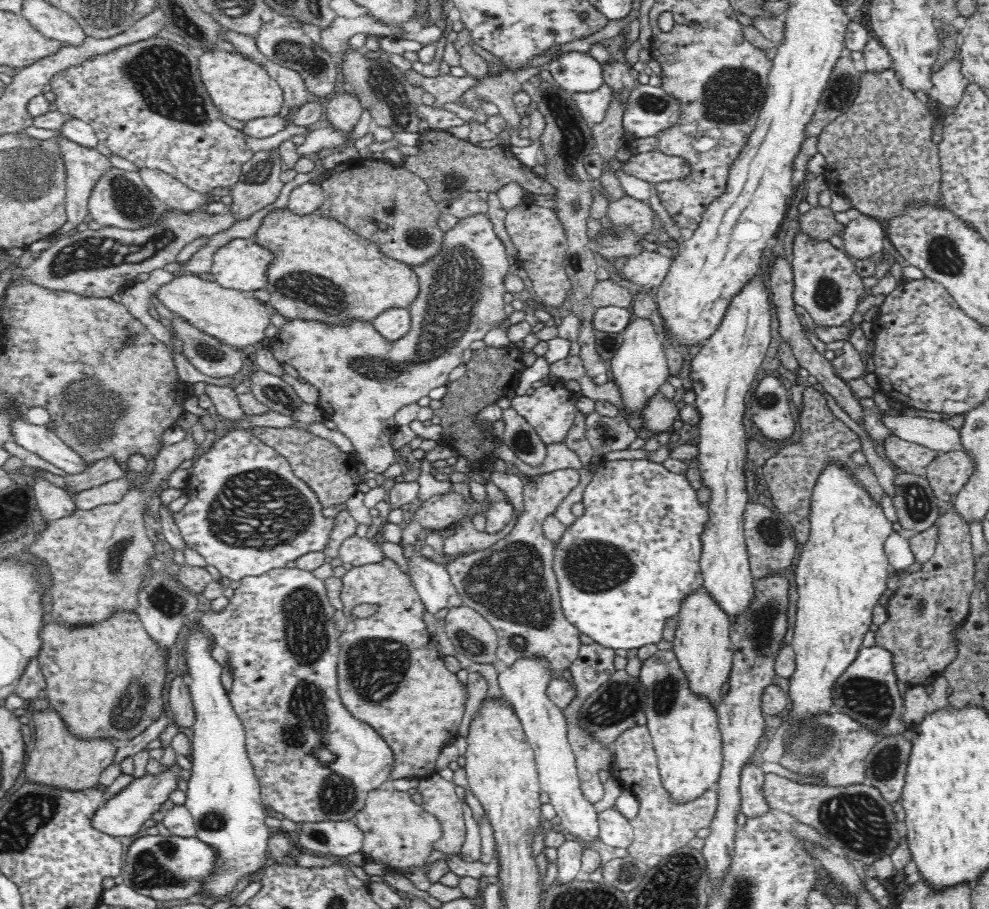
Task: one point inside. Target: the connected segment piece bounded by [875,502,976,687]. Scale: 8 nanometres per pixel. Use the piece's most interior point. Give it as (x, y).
(923, 614)

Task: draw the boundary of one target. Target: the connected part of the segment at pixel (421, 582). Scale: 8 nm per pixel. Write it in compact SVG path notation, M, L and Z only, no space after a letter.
M417 549L408 560L408 567L409 576L427 612L436 616L440 610L450 607L448 598L455 589L445 566L422 556Z

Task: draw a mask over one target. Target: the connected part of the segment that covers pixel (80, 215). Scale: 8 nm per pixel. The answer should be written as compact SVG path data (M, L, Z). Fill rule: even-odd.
M62 135L58 136L58 145L60 145L61 159L64 160L65 166L65 200L66 206L65 210L67 213L67 221L59 228L55 233L56 238L66 231L76 228L80 223L84 222L86 216L90 215L88 212L88 202L89 196L96 184L96 181L104 174L110 167L112 163L107 156L102 155L95 148L85 148L80 144L71 143Z

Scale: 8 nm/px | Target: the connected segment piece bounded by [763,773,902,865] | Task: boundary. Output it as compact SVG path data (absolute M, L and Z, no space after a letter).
M766 773L763 797L769 808L791 814L798 822L820 832L824 839L828 839L828 844L843 848L846 856L867 865L890 855L902 838L897 830L899 822L892 804L884 800L877 788L866 782L844 787L805 785Z

